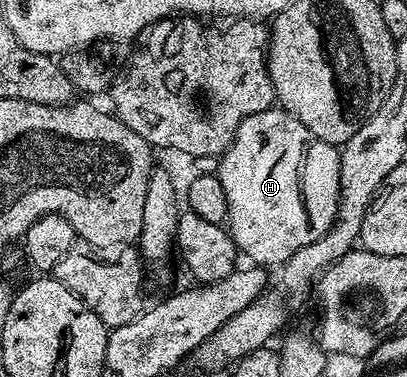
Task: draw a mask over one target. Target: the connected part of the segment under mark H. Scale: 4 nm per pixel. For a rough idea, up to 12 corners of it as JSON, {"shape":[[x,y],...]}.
{"shape":[[275,106],[217,164],[234,247],[281,266],[338,218],[339,149]]}

